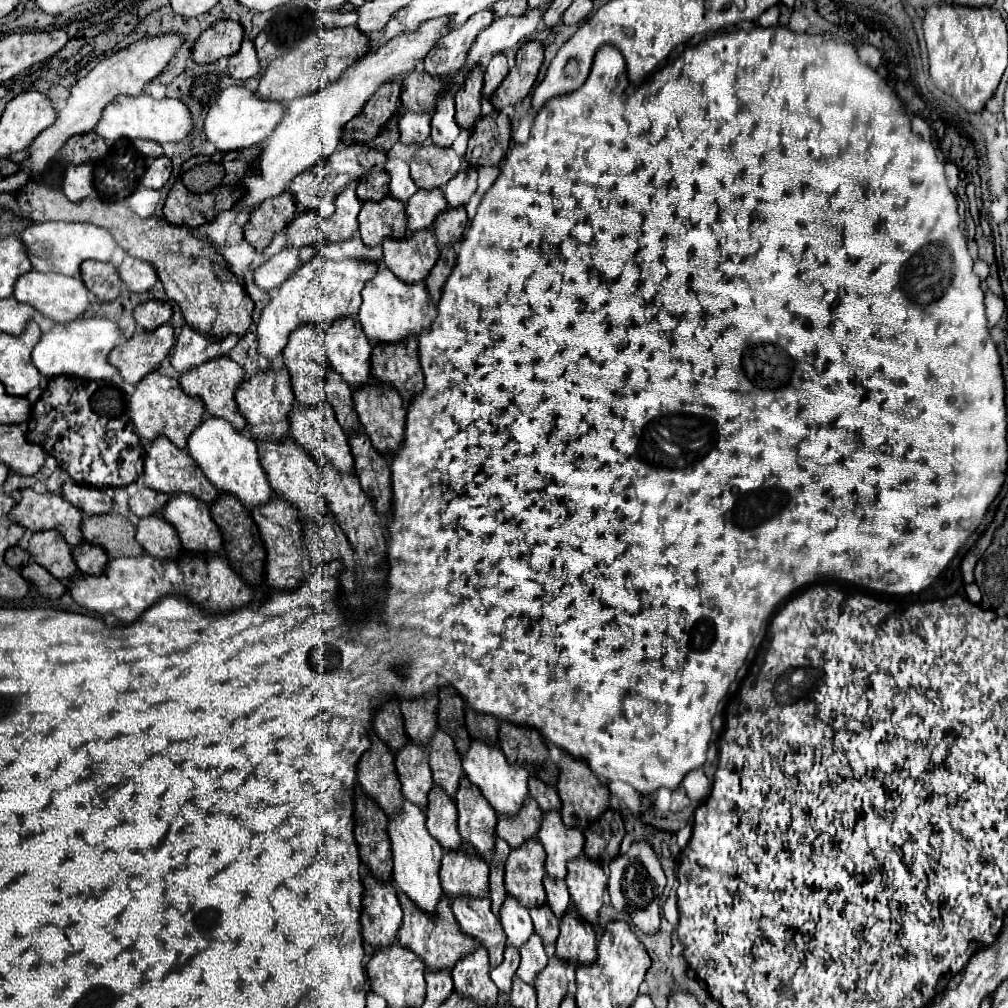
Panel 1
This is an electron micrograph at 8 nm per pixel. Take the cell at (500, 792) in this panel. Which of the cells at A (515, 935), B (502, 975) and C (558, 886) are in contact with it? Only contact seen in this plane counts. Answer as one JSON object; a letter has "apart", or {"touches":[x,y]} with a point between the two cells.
{"A":"apart","B":"apart","C":"apart"}

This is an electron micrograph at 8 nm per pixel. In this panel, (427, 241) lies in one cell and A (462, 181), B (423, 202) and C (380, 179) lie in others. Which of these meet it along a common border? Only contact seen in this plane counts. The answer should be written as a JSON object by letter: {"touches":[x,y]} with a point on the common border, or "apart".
{"A":"apart","B":{"touches":[419,231]},"C":"apart"}

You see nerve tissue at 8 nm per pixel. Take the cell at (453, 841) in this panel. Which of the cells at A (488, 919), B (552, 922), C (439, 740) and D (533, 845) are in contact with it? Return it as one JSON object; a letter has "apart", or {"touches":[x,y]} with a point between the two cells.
{"A":"apart","B":"apart","C":{"touches":[443,790]},"D":"apart"}

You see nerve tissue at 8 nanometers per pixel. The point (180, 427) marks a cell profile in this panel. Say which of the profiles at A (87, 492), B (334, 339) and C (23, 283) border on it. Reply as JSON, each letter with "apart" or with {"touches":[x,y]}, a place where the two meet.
{"A":"apart","B":"apart","C":"apart"}

